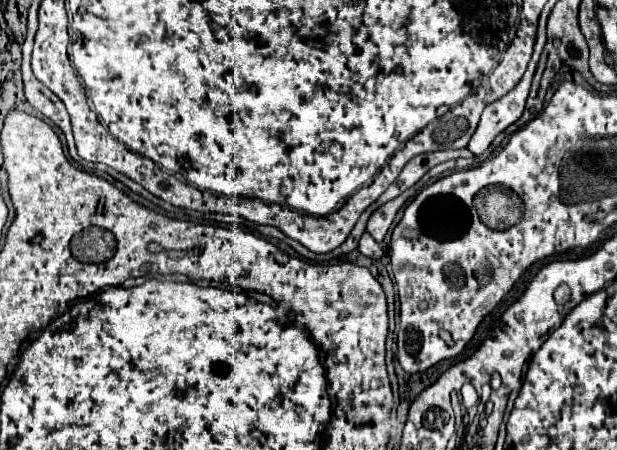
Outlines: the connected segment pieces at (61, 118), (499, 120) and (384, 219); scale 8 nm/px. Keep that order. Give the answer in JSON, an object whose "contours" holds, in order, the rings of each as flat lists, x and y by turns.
{"contours":[[[30,38,24,40,22,46,22,78,24,78,24,90,26,90,26,100,46,118,50,118,64,134,72,134,70,128,70,116,64,108,64,104,42,84,34,78,32,68,30,68,30,52,32,52,32,42]],[[498,102,488,104,482,112,476,132,468,142,468,150,476,156,482,154,490,146,494,136,506,130,510,124,514,124,522,116,522,112,524,104,498,104]],[[404,192,404,194,400,194,398,198,394,198,394,200,382,204,382,206,370,216,370,220,368,220,368,232,372,234,372,238,374,238,376,242,382,242,382,240,384,240,388,228,392,226,394,218,396,218,396,212,398,212,406,202,408,202,408,192]]]}

